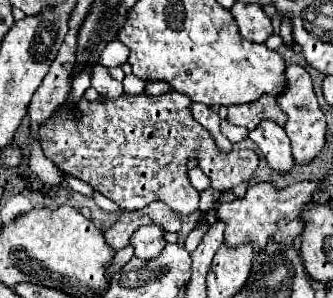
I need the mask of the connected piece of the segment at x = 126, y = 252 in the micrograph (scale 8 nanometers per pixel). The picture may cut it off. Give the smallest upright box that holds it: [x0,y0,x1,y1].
[107,245,135,280]

